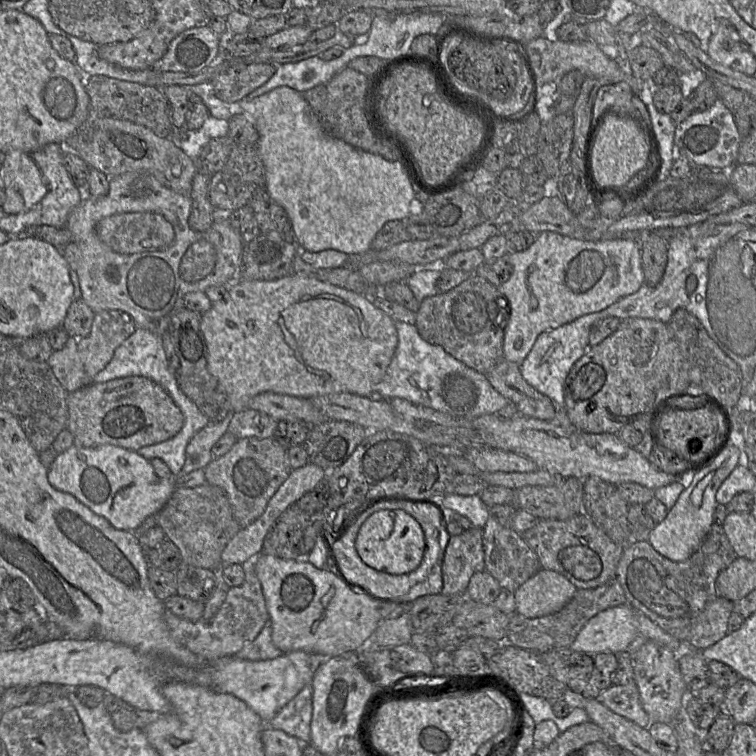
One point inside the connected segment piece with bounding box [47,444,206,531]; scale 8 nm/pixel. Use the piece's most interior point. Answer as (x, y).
(116, 483)

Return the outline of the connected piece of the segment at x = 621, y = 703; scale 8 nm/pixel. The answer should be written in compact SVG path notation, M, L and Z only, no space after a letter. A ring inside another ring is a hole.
M635 681L626 685L612 684L600 694L598 699L613 712L633 721L640 727L648 728L652 722L643 708Z

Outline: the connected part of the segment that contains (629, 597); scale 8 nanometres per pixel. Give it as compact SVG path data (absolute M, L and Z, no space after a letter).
M713 523L701 545L684 561L674 561L662 556L647 540L629 542L624 546L616 576L625 592L626 604L636 612L642 612L663 630L684 643L689 635L694 619L707 603L719 596L716 590L716 580L719 573L737 557L722 525Z

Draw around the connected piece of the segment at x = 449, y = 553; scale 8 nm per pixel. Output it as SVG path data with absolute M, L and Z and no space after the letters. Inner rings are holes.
M471 527L451 536L442 561L441 594L466 597L471 577L484 570L482 529Z

